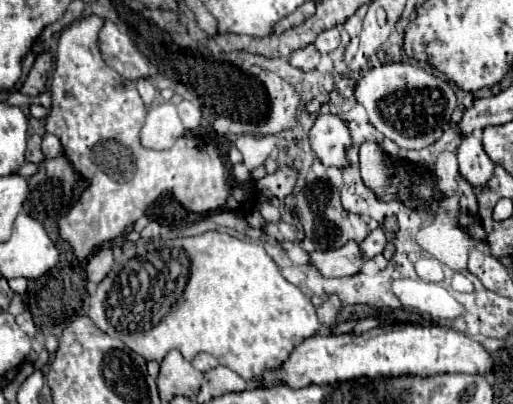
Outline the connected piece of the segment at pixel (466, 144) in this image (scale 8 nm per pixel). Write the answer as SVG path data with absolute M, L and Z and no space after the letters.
M464 135L458 145L458 163L460 175L470 185L486 185L494 173L494 163L486 155L482 141L474 135Z

